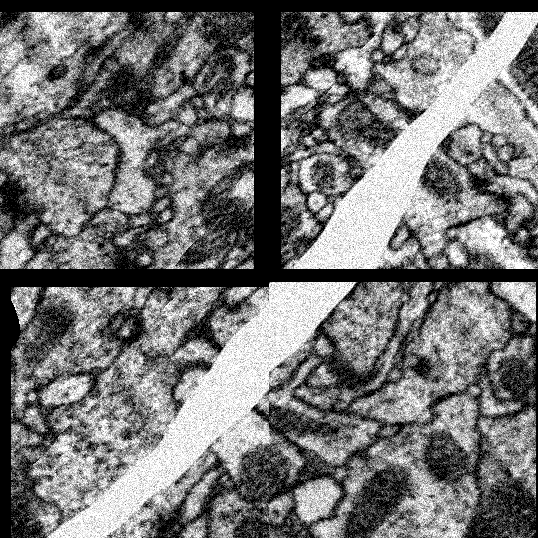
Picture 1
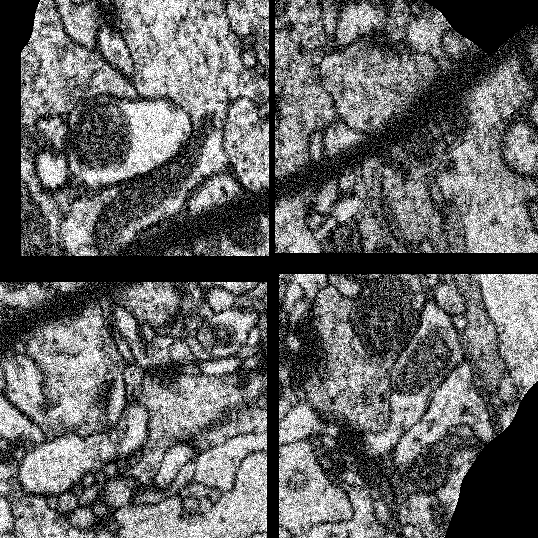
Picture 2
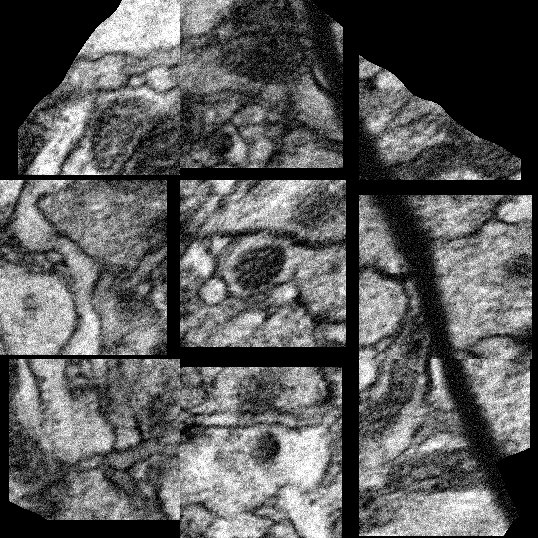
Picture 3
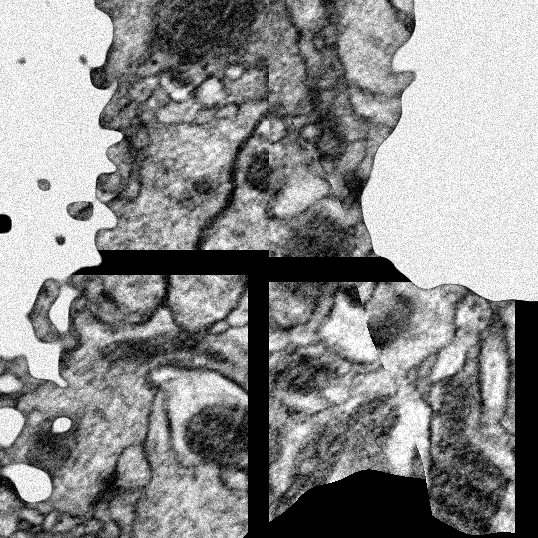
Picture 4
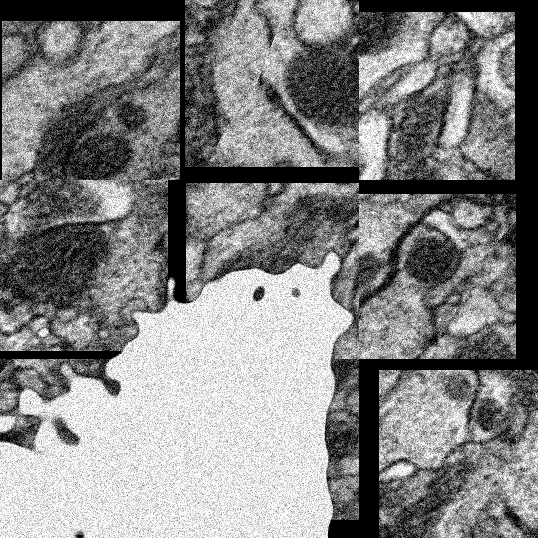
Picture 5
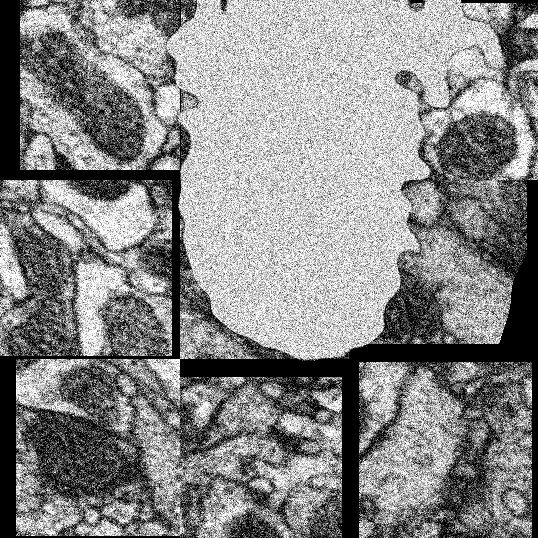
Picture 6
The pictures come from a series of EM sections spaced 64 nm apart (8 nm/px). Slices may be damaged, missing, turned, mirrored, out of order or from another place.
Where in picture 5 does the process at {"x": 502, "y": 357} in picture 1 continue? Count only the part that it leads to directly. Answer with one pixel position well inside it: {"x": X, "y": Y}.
{"x": 421, "y": 76}

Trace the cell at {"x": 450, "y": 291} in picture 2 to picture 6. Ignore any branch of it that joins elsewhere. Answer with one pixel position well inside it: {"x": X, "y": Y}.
{"x": 127, "y": 385}

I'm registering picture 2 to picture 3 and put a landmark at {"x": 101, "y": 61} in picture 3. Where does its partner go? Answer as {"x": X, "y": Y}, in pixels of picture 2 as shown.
{"x": 494, "y": 346}

